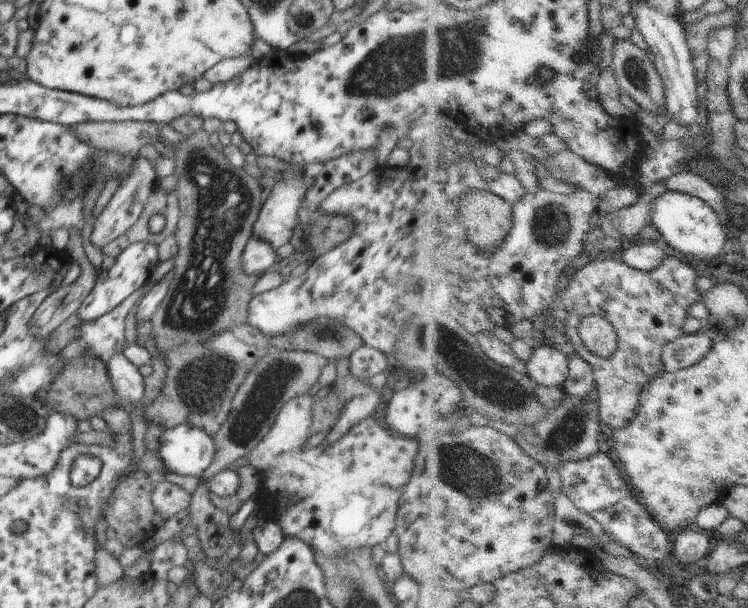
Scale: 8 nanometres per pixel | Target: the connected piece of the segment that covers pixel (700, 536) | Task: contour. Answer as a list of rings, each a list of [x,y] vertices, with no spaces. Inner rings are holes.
[[[697,526],[683,530],[675,537],[675,561],[680,561],[691,566],[704,563],[709,557],[710,537]]]

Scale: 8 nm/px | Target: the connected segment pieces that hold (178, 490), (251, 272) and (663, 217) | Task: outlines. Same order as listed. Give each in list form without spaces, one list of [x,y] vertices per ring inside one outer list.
[[[166,480],[154,484],[151,494],[153,507],[163,516],[165,522],[171,517],[182,515],[184,509],[191,504],[192,498],[182,487]]]
[[[250,237],[243,252],[244,276],[254,279],[256,273],[266,272],[274,262],[277,262],[276,249],[260,237]]]
[[[669,190],[660,195],[653,206],[653,224],[660,230],[663,239],[671,246],[704,262],[714,260],[731,249],[730,236],[725,231],[721,216],[718,211],[714,210],[713,205],[699,195],[694,196],[690,193]]]

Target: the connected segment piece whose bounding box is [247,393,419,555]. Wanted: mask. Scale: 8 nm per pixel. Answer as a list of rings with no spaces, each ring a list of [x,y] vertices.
[[[307,393],[286,402],[270,432],[247,454],[250,464],[266,478],[265,485],[260,486],[262,491],[268,488],[272,496],[276,492],[280,494],[279,504],[275,505],[275,515],[278,515],[277,510],[284,499],[293,502],[276,522],[281,526],[284,535],[298,537],[307,542],[312,550],[325,555],[355,554],[360,546],[391,546],[398,503],[414,468],[419,438],[401,438],[400,434],[378,426],[375,418],[370,416],[355,424],[342,439],[330,447],[322,449],[319,445],[304,451],[302,446],[311,436],[312,405],[315,401],[316,398]]]

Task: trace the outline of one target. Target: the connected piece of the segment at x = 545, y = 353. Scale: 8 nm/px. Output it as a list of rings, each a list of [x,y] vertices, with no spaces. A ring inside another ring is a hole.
[[[556,346],[536,348],[525,369],[537,380],[538,385],[561,387],[569,377],[571,358]]]

